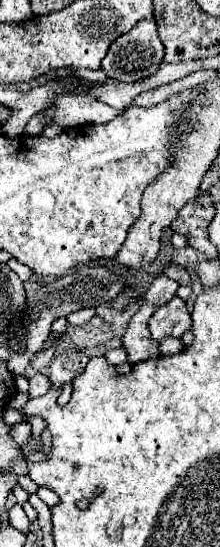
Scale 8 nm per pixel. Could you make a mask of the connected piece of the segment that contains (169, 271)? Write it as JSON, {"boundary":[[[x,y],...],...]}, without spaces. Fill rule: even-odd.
{"boundary":[[[168,263],[168,265],[164,267],[164,275],[168,275],[170,279],[174,279],[174,281],[180,283],[180,285],[190,285],[190,275],[188,275],[188,271],[186,271],[182,265]]]}

